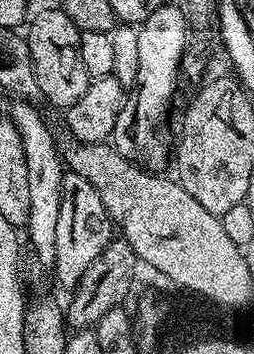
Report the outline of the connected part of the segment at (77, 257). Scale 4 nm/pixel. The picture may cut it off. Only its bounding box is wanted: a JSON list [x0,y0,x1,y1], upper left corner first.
[53,173,113,292]

